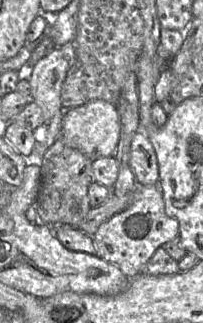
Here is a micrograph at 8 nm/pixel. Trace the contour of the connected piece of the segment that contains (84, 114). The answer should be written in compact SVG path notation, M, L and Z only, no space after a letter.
M97 99L82 106L65 110L59 137L67 146L80 151L94 161L100 157L115 157L119 134L120 117L116 105Z

